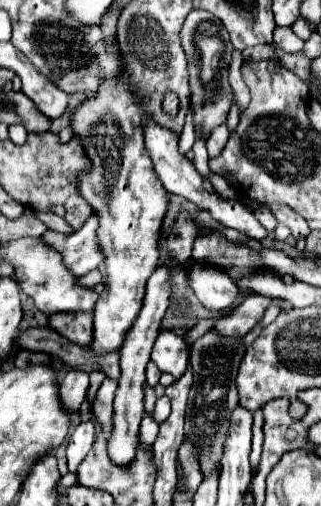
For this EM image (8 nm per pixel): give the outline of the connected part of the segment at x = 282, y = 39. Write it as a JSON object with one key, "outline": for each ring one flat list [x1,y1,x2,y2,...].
{"outline":[[281,26,275,28,273,40,279,44,279,48,283,48,285,52,291,52,291,54,303,50,303,46,305,46,305,42,299,36,295,36,291,28,281,28]]}

